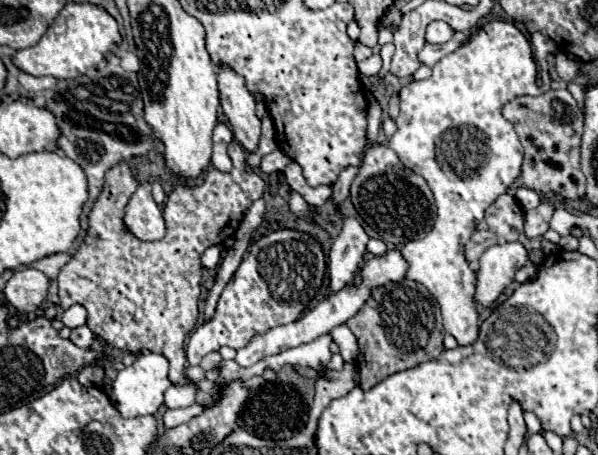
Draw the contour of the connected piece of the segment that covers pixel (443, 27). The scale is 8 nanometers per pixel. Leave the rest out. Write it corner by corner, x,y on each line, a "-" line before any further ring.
432,21
426,29
428,43
446,43
452,39
452,35
454,35
454,29
444,21

